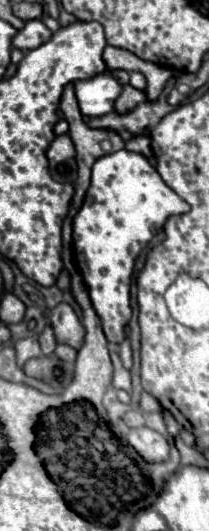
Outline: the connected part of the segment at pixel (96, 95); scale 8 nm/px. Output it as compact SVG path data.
M109 70L99 72L93 78L87 80L77 80L75 82L75 96L81 108L83 116L95 118L95 116L105 116L113 110L115 100L119 98L123 86L119 80L113 78Z

